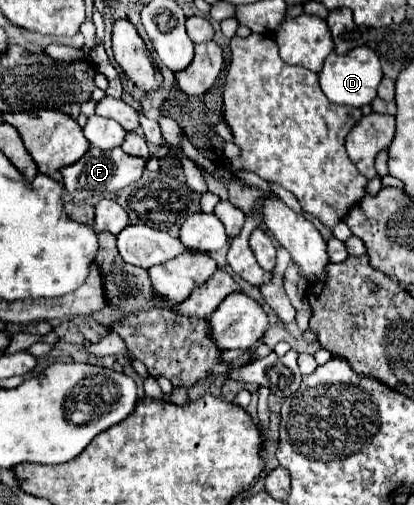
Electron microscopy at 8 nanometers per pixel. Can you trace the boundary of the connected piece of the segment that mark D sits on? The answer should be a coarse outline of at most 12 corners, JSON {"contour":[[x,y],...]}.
{"contour":[[369,47],[331,53],[319,73],[327,99],[363,107],[383,79]]}

